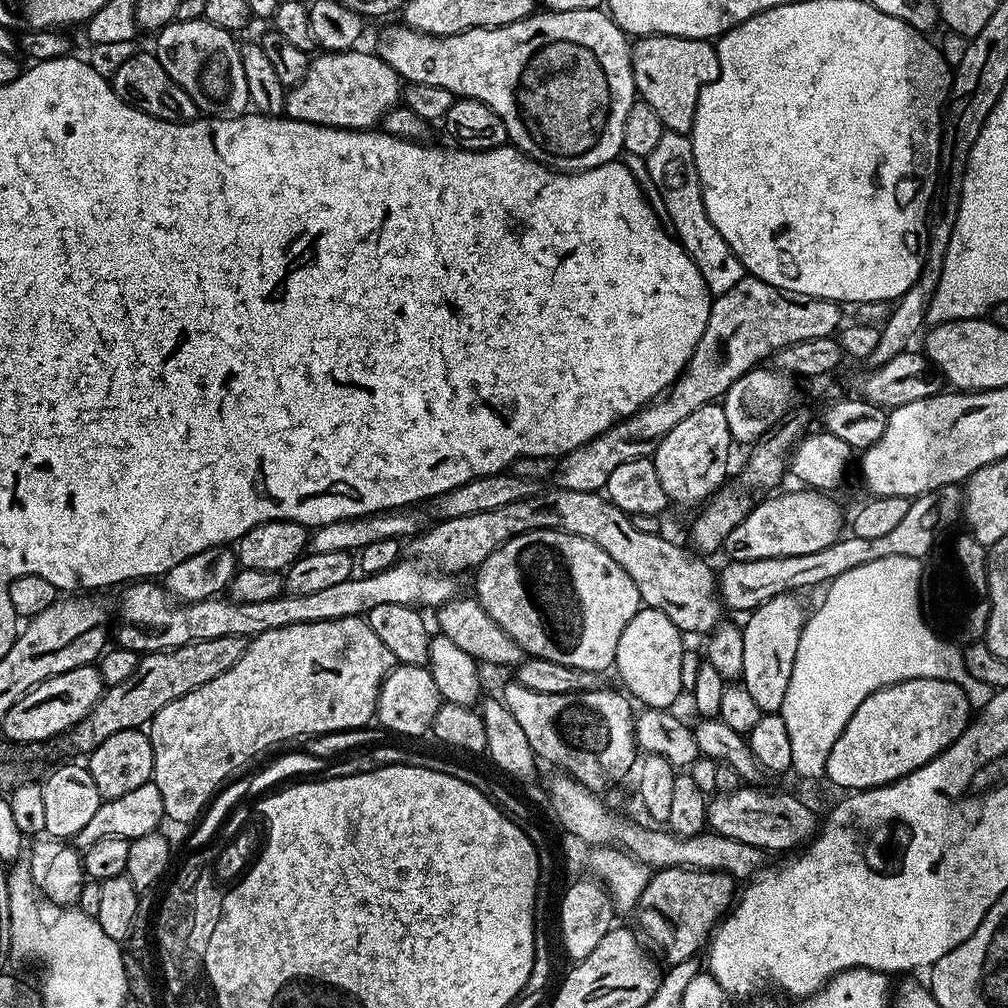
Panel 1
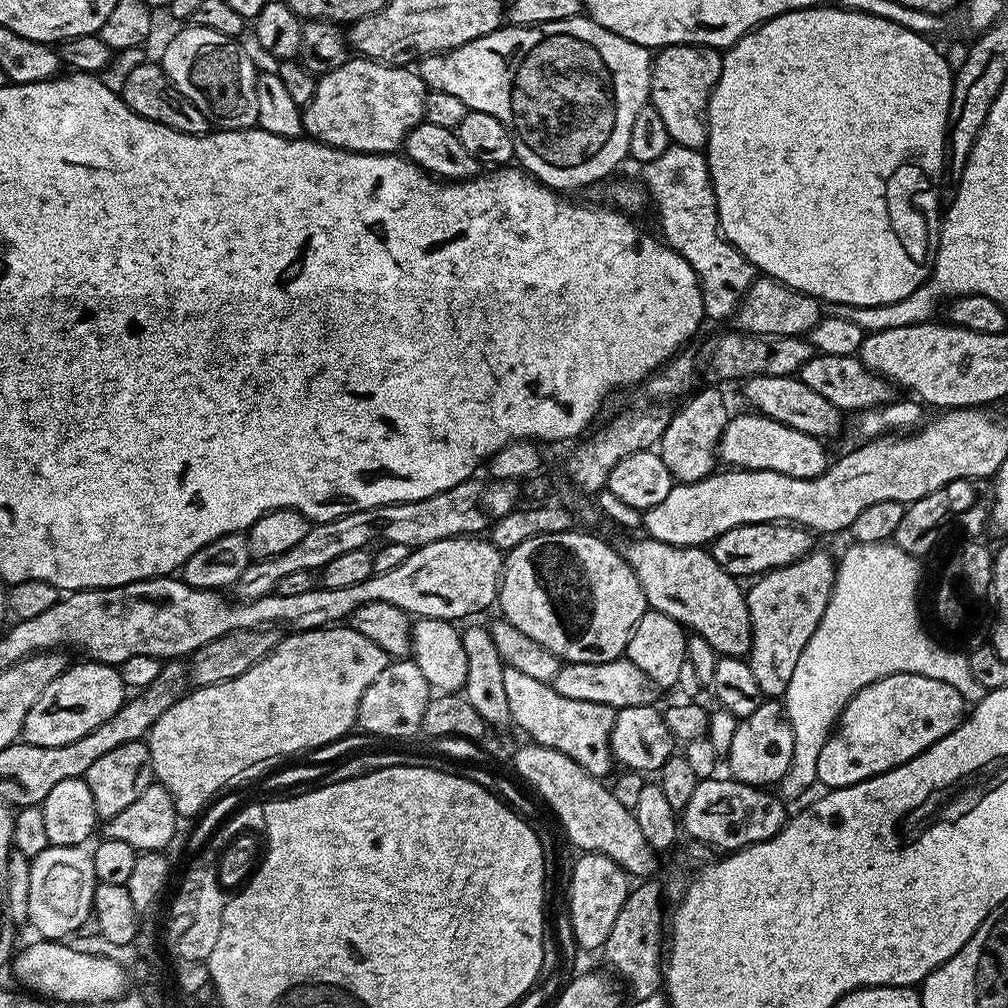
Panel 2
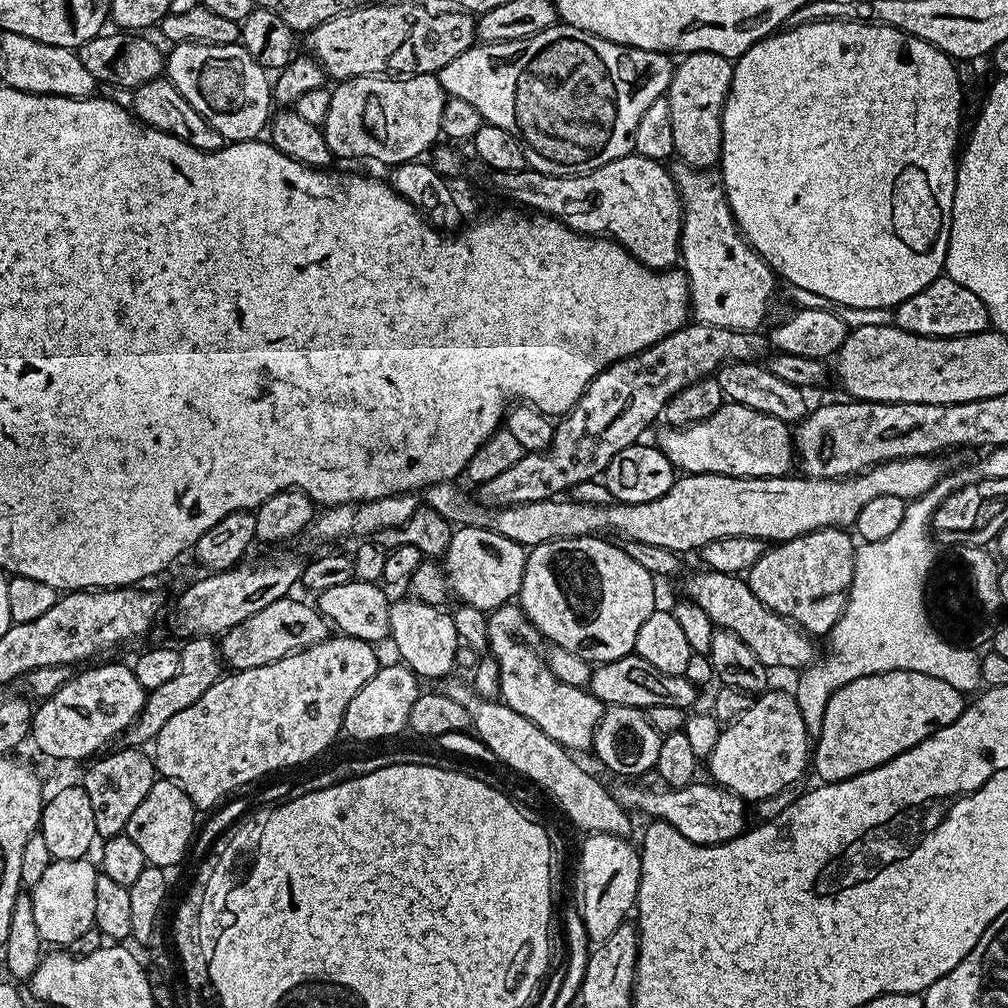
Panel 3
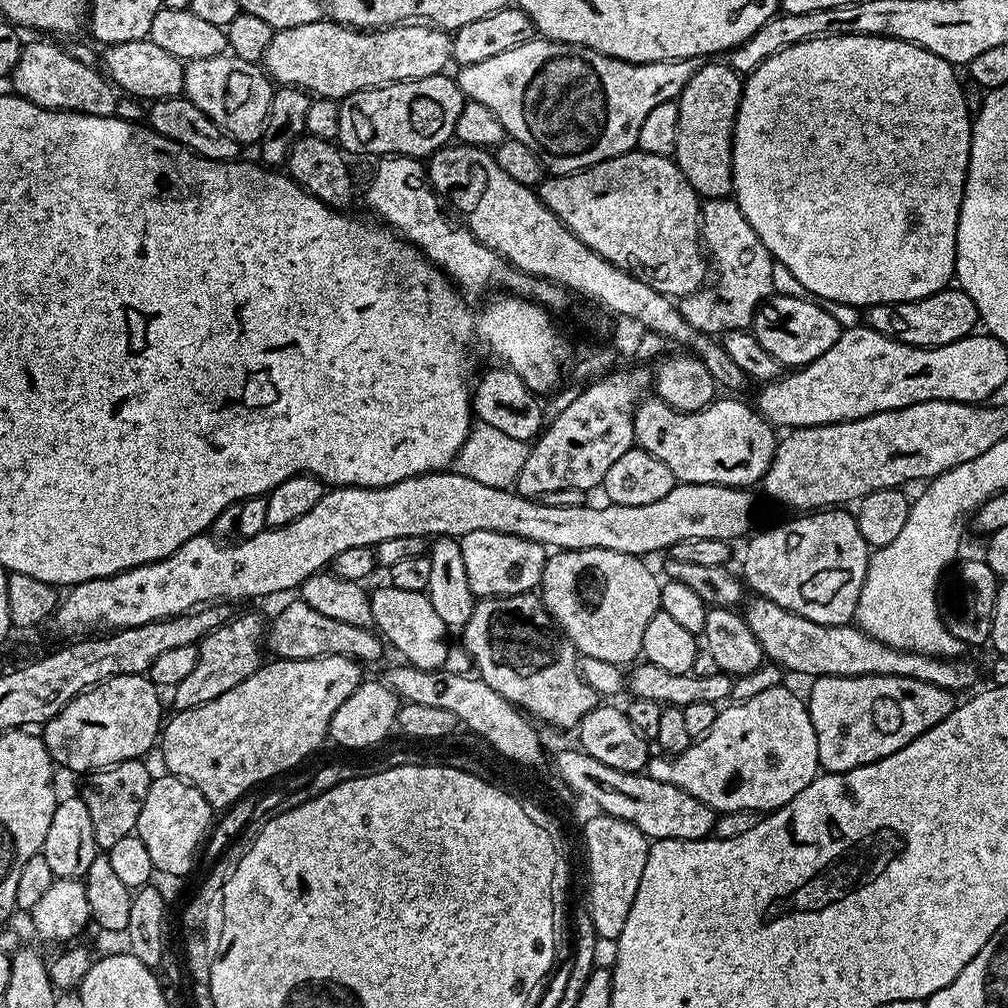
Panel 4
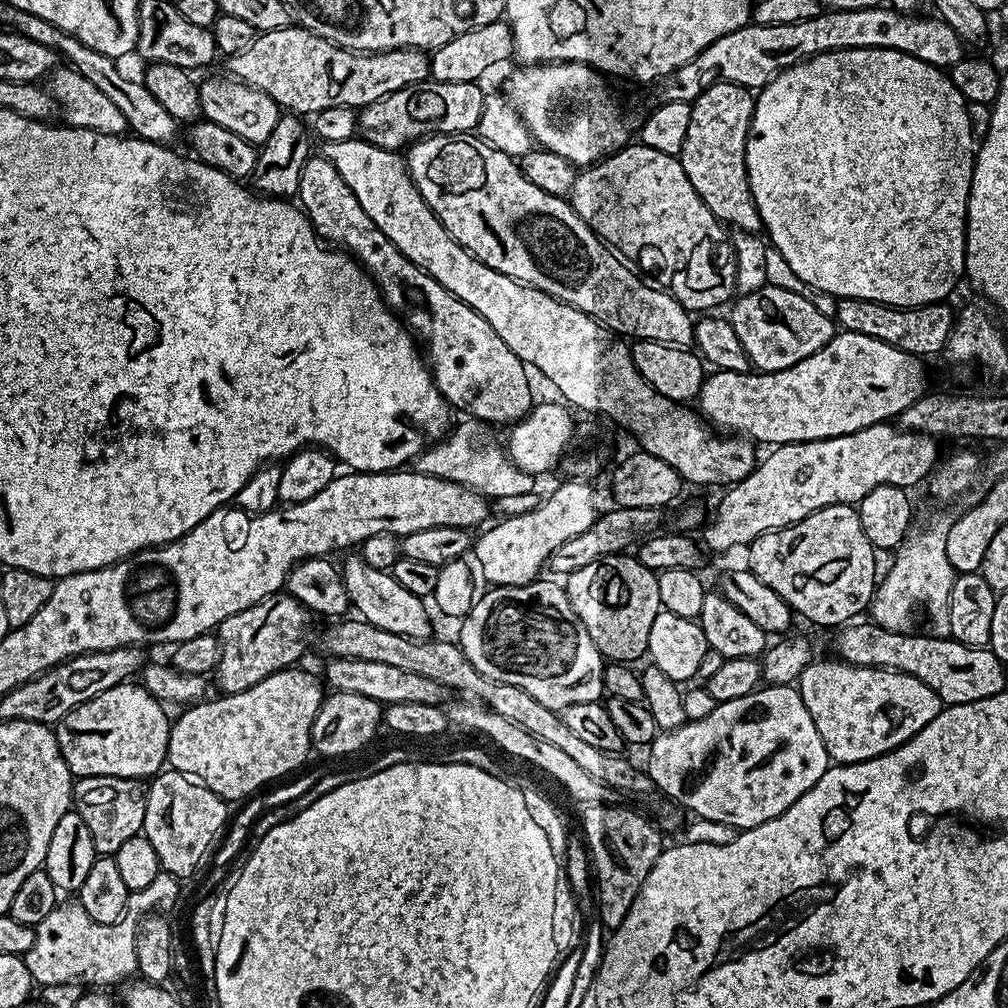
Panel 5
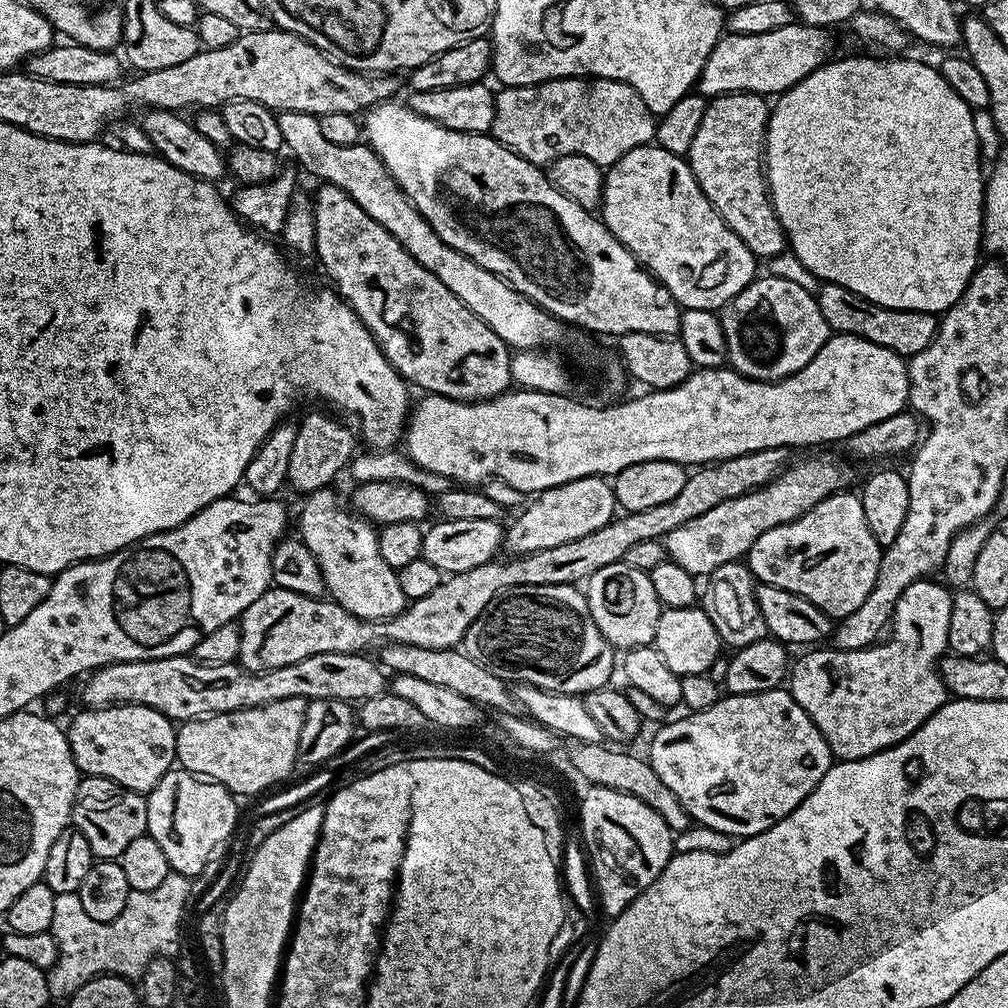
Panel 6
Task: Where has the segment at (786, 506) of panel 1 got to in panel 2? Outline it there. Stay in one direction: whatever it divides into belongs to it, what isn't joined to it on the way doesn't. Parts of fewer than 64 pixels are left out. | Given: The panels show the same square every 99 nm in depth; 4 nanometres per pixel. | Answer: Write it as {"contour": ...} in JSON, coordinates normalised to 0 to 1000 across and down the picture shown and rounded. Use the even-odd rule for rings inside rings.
{"contour":[[[775,518],[772,520],[737,520],[728,526],[720,526],[708,537],[705,537],[704,547],[706,553],[725,571],[731,573],[750,573],[755,569],[766,566],[767,563],[775,563],[781,560],[801,552],[807,547],[807,529],[801,524],[795,524],[788,520]]]}

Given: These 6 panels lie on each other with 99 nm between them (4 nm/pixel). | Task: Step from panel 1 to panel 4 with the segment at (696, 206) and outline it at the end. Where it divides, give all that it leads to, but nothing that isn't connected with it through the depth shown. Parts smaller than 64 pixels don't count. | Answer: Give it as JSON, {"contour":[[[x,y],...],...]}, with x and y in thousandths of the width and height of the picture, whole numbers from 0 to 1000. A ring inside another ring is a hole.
{"contour":[[[713,194],[707,198],[699,197],[694,204],[694,237],[701,253],[704,255],[704,266],[710,269],[710,279],[706,283],[696,284],[692,289],[684,294],[676,294],[673,305],[677,315],[688,323],[688,327],[698,329],[702,333],[710,335],[722,328],[736,328],[745,326],[746,316],[750,313],[750,308],[767,293],[766,277],[772,271],[771,263],[766,257],[764,248],[748,232],[748,224],[740,220],[740,212],[731,204],[729,197]]]}

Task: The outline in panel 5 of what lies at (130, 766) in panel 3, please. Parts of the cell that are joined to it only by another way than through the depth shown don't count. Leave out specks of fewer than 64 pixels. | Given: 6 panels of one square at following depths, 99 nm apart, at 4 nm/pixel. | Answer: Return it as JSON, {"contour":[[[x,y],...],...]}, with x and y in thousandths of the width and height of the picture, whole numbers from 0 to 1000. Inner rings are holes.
{"contour":[[[81,770],[71,779],[73,805],[81,812],[81,815],[85,815],[99,849],[114,850],[117,839],[121,839],[125,831],[140,828],[145,812],[146,791],[144,779],[129,772]]]}

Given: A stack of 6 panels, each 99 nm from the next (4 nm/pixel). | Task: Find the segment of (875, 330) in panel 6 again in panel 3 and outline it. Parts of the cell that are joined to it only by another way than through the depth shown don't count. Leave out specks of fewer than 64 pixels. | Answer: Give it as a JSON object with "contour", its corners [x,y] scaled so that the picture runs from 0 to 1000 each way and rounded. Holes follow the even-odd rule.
{"contour":[[[934,272],[930,278],[923,280],[923,284],[919,284],[919,288],[907,292],[907,296],[899,296],[899,300],[890,302],[887,313],[890,325],[923,335],[961,333],[979,329],[982,325],[980,309],[974,296],[958,288],[958,284],[950,284],[950,280],[946,280],[946,276],[942,276],[939,272]]]}

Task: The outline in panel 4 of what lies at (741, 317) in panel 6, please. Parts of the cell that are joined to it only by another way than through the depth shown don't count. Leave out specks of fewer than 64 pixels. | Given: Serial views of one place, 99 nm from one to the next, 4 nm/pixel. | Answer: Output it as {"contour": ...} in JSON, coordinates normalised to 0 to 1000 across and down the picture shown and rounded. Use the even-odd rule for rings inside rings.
{"contour":[[[767,292],[751,306],[750,313],[746,316],[746,332],[763,351],[768,351],[775,363],[797,363],[808,359],[808,355],[819,351],[819,347],[831,339],[835,328],[835,322],[817,307],[820,305],[816,301],[794,294]]]}

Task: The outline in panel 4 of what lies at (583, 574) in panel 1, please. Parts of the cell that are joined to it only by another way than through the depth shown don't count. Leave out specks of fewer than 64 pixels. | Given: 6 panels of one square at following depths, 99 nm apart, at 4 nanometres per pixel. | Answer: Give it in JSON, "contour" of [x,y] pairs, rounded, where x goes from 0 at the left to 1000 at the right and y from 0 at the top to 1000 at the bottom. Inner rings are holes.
{"contour":[[[600,544],[564,548],[552,546],[541,555],[534,590],[555,626],[563,631],[575,651],[597,653],[597,657],[623,661],[638,648],[637,633],[641,629],[641,621],[645,621],[645,613],[655,606],[656,580],[639,559],[636,553]]]}

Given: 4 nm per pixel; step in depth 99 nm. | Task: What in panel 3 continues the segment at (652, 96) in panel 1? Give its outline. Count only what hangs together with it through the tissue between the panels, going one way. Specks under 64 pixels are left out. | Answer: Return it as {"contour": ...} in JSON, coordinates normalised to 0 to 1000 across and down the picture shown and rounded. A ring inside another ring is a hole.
{"contour":[[[685,52],[679,60],[670,64],[665,77],[661,98],[665,101],[665,121],[669,121],[669,152],[678,162],[686,167],[709,168],[714,162],[716,149],[716,113],[722,90],[726,84],[727,61],[716,54],[707,52]]]}

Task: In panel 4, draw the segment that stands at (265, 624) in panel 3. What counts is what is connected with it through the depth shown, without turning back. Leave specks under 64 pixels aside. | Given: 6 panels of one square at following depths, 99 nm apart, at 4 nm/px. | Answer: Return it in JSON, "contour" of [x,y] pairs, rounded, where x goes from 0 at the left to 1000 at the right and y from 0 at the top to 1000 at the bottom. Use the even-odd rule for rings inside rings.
{"contour":[[[291,593],[264,623],[264,643],[275,655],[307,655],[316,651],[342,651],[364,661],[380,649],[383,639],[369,623],[347,621],[343,617],[335,617],[331,613],[323,613],[323,609],[315,609],[315,605],[304,601],[304,597]]]}

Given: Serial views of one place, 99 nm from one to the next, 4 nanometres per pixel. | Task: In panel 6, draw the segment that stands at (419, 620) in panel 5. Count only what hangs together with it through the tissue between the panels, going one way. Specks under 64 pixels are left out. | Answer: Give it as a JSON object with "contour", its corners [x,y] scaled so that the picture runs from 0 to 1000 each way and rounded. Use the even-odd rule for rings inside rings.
{"contour":[[[328,483],[314,488],[307,488],[298,500],[298,513],[293,513],[292,520],[298,523],[296,535],[312,550],[315,562],[319,565],[319,573],[324,590],[339,600],[344,607],[354,611],[356,615],[386,615],[396,609],[403,601],[399,581],[395,581],[395,573],[387,562],[383,562],[383,554],[379,554],[379,546],[375,546],[375,528],[368,516],[361,515],[352,507],[337,501],[335,493],[329,489]]]}

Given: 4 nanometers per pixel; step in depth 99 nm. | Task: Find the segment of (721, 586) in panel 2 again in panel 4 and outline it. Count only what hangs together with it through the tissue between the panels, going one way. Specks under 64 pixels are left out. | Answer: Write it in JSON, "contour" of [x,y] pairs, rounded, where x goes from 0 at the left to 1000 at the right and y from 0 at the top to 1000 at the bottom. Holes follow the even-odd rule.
{"contour":[[[750,591],[742,604],[737,604],[739,617],[748,625],[748,631],[756,641],[759,652],[775,659],[782,667],[791,667],[794,671],[809,673],[812,671],[894,671],[907,673],[911,677],[923,677],[935,685],[951,688],[959,688],[969,682],[968,674],[972,667],[960,656],[960,653],[934,653],[920,651],[914,647],[891,645],[871,637],[859,629],[852,621],[839,619],[813,619],[788,609],[772,597],[764,597],[758,591]],[[965,682],[965,683],[964,683]],[[959,683],[964,683],[960,684]]]}

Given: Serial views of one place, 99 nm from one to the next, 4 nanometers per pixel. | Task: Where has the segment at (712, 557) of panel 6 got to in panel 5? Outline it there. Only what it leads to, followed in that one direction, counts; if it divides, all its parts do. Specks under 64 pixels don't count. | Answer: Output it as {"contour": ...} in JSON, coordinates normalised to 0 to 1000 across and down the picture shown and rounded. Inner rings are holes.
{"contour":[[[885,419],[859,423],[843,431],[824,433],[814,437],[801,437],[787,440],[772,440],[765,445],[762,453],[755,455],[746,469],[725,481],[722,488],[710,500],[710,509],[701,513],[697,521],[696,540],[703,549],[722,548],[725,544],[737,545],[746,540],[753,532],[761,528],[771,528],[773,524],[782,524],[785,520],[796,518],[804,510],[828,500],[852,501],[863,486],[871,482],[891,482],[905,486],[908,480],[916,481],[925,471],[931,460],[929,452],[930,438],[917,429],[902,429]]]}

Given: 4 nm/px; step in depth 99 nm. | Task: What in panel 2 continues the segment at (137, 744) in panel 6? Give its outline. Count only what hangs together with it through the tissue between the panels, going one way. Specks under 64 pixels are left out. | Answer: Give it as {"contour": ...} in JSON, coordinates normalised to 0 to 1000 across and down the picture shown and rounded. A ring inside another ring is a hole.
{"contour":[[[84,654],[83,659],[68,658],[42,688],[38,696],[30,700],[26,716],[20,725],[23,737],[34,740],[65,740],[85,732],[89,724],[101,720],[105,712],[113,712],[125,693],[125,684],[119,672],[118,662],[100,659],[98,655]]]}

